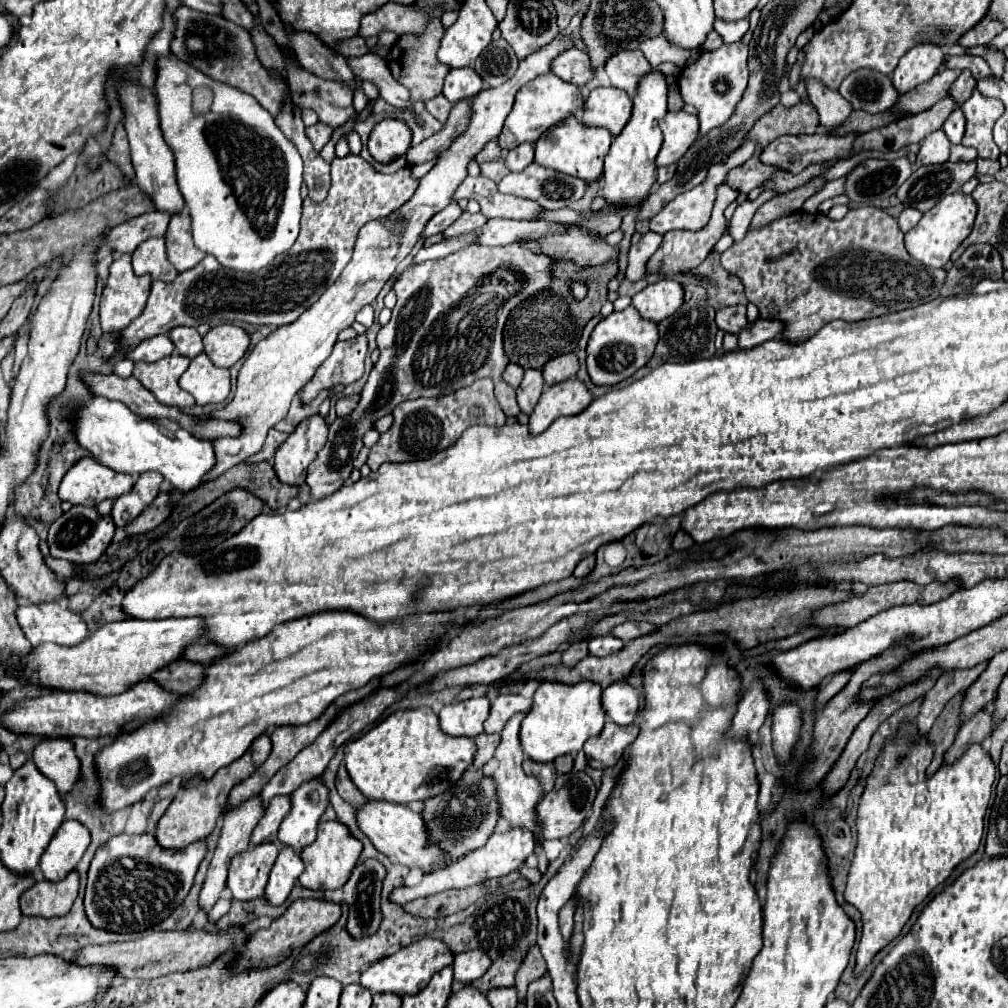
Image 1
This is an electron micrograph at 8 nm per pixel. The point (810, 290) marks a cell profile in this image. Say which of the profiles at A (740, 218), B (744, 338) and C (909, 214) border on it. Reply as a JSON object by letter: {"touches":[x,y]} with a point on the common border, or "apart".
{"A":{"touches":[743,236]},"B":{"touches":[775,319]},"C":{"touches":[899,226]}}

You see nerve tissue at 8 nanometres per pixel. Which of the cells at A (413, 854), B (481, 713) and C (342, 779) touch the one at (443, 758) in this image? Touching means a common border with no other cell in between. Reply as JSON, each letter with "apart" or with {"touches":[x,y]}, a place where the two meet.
{"A":{"touches":[386,800]},"B":{"touches":[448,733]},"C":{"touches":[353,781]}}

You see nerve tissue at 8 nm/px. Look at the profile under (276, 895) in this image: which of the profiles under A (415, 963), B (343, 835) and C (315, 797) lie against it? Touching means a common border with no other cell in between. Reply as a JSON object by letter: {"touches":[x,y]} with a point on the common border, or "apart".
{"A":"apart","B":{"touches":[303,865]},"C":{"touches":[291,848]}}

